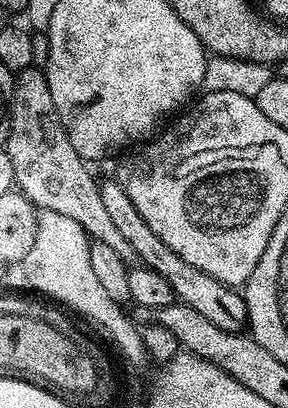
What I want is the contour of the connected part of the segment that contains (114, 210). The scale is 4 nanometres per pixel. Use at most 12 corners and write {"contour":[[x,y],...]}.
{"contour":[[122,180],[105,212],[182,304],[230,333],[248,328],[238,288],[197,271],[141,219]]}

